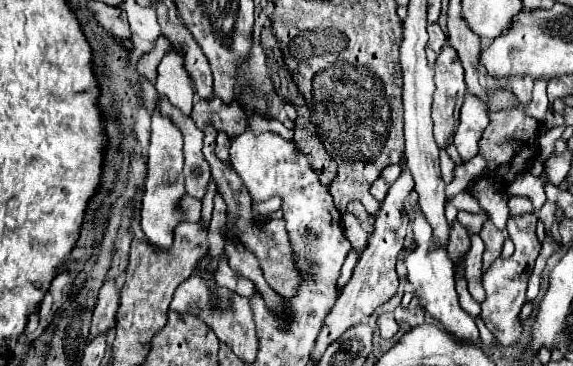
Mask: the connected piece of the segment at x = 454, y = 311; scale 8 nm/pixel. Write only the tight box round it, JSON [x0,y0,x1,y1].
[405,212,479,342]

